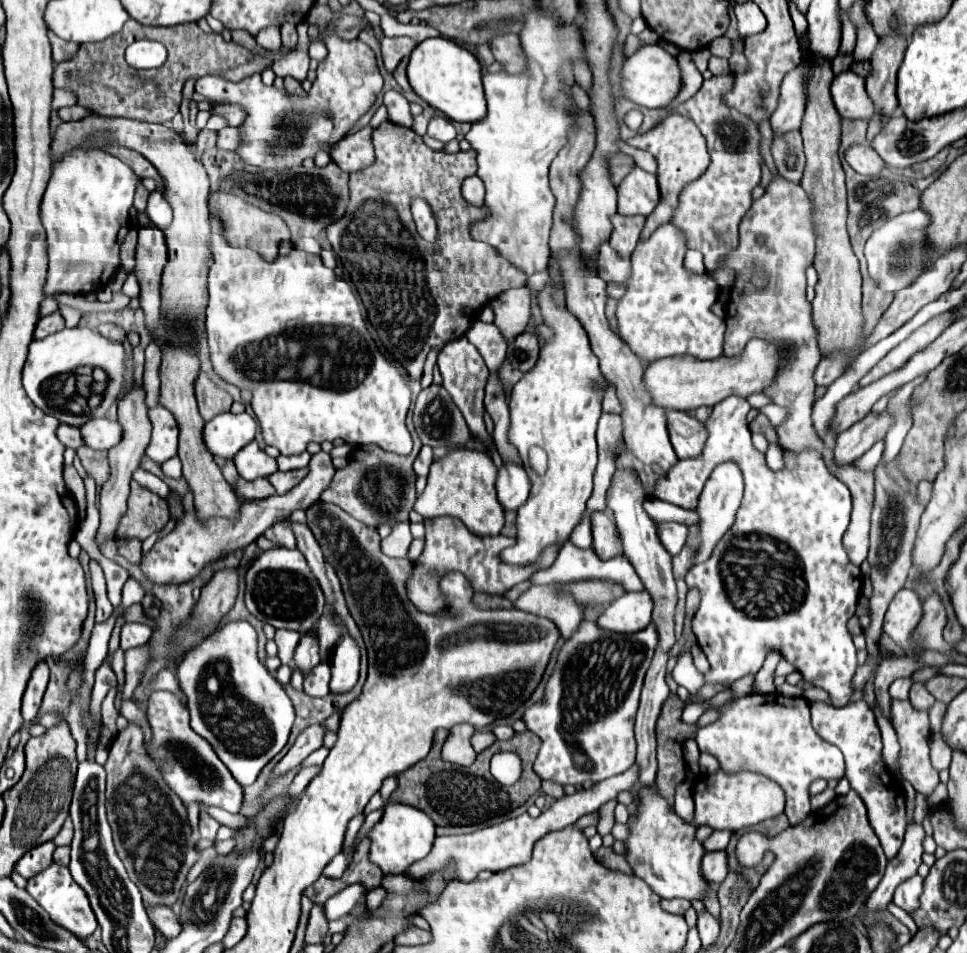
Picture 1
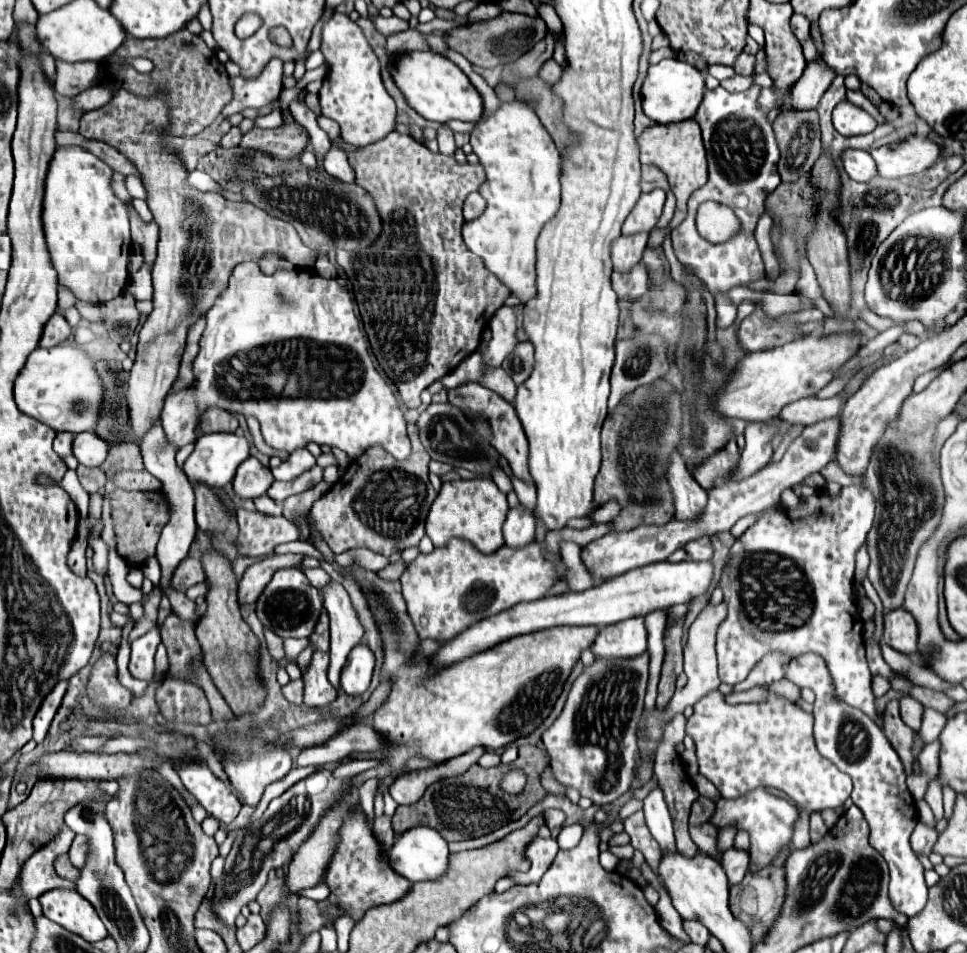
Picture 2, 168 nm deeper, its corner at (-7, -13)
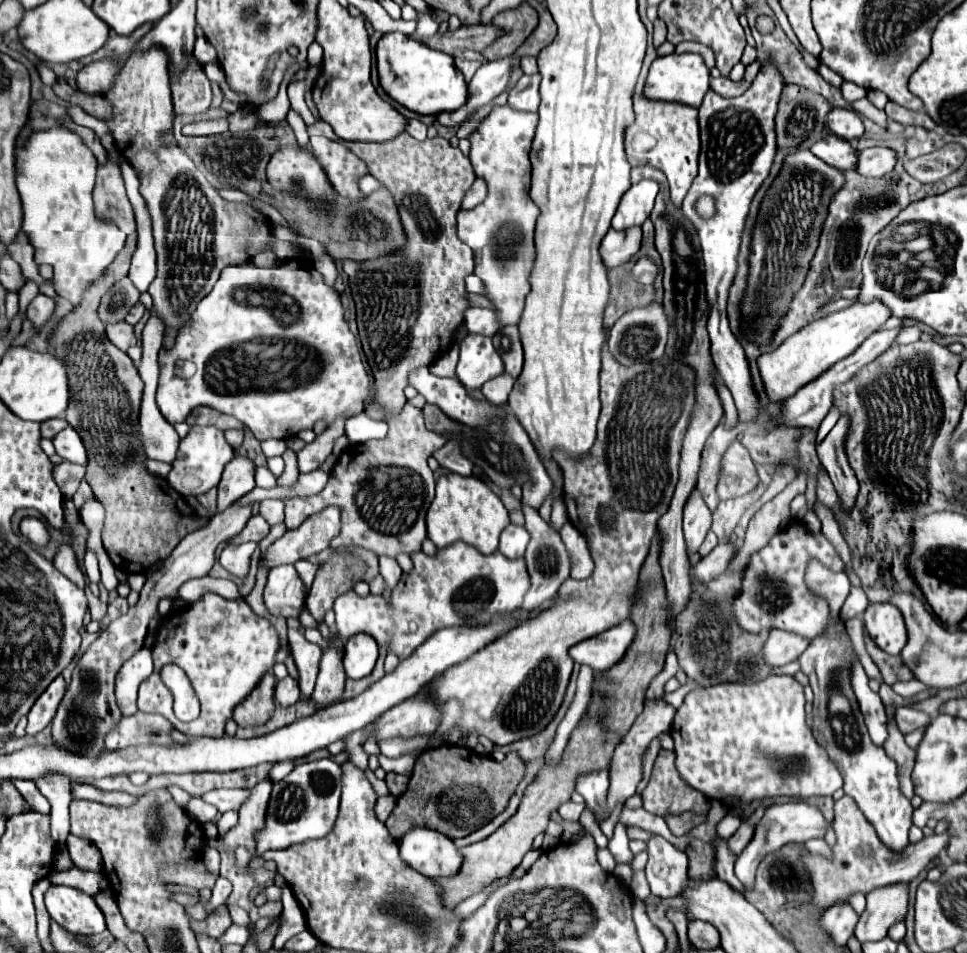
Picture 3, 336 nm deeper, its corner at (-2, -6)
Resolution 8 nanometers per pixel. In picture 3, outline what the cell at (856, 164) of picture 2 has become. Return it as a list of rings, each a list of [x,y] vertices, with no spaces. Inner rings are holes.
[[[827,136],[811,146],[811,152],[817,154],[823,162],[829,166],[845,172],[845,170],[855,170],[857,168],[857,150],[845,142],[843,138],[837,136]]]

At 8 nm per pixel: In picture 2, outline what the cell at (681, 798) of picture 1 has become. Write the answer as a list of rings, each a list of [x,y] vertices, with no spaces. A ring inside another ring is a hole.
[[[710,823],[700,825],[700,827],[690,827],[690,837],[692,841],[698,845],[698,849],[706,855],[712,855],[712,859],[718,859],[720,851],[718,851],[718,829]]]

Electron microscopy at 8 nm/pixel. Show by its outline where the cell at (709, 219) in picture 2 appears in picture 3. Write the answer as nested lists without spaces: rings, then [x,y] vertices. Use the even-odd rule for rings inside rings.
[[[701,196],[701,198],[697,200],[697,204],[695,204],[695,210],[697,210],[697,214],[699,214],[701,218],[713,218],[713,214],[717,212],[717,210],[715,210],[715,198],[711,198],[711,196]]]

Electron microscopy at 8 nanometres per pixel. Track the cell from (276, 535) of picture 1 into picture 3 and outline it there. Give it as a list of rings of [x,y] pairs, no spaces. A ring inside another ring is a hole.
[[[251,516],[249,522],[245,524],[245,528],[231,540],[231,544],[243,544],[243,542],[259,542],[269,534],[269,524],[265,522],[265,518],[261,516]]]

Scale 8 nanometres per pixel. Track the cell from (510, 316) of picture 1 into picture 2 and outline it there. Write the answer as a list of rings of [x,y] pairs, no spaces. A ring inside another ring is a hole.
[[[500,307],[490,321],[492,339],[482,341],[478,353],[484,357],[484,365],[488,369],[496,369],[502,365],[504,357],[516,347],[516,315],[510,307]]]

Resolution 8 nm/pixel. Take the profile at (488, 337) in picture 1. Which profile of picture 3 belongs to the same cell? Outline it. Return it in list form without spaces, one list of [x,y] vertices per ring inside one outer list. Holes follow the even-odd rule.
[[[501,374],[501,376],[493,378],[491,382],[485,382],[483,388],[481,388],[481,392],[483,392],[485,398],[491,398],[491,402],[495,402],[495,404],[501,406],[501,404],[507,402],[509,392],[513,390],[513,382],[515,382],[515,378],[507,376],[507,374]]]

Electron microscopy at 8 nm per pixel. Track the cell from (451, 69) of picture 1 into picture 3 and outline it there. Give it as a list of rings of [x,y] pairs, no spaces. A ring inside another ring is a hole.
[[[391,32],[383,34],[377,44],[377,70],[379,70],[379,84],[381,88],[401,106],[409,108],[417,114],[439,114],[451,112],[467,102],[467,82],[457,70],[453,58],[445,52],[431,50],[425,44],[413,40],[411,36]]]

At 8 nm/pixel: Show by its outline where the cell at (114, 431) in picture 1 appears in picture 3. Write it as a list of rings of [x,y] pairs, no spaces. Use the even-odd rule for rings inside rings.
[[[67,426],[65,430],[61,430],[55,440],[55,450],[57,454],[63,458],[63,460],[69,460],[69,462],[75,462],[75,464],[87,464],[87,450],[85,450],[85,444],[81,440],[81,436],[77,434],[75,428]]]

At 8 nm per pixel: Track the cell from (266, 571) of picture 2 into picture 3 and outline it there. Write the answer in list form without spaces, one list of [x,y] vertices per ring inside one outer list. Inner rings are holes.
[[[329,508],[311,516],[303,526],[287,530],[285,536],[275,540],[259,564],[269,570],[279,564],[293,564],[299,558],[311,558],[327,548],[327,542],[339,532],[339,510]]]

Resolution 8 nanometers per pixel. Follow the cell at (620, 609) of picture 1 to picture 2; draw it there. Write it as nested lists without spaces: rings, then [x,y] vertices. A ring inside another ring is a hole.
[[[634,617],[628,621],[620,621],[616,625],[608,625],[600,629],[600,635],[592,643],[594,657],[636,657],[646,651],[646,627],[642,617]]]

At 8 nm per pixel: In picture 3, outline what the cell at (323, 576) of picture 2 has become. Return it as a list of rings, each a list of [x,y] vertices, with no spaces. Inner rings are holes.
[[[453,542],[435,556],[413,552],[411,558],[413,570],[401,576],[389,601],[373,594],[362,598],[353,590],[337,596],[333,612],[341,640],[347,640],[355,632],[365,632],[391,648],[399,660],[405,660],[433,632],[445,626],[475,626],[475,622],[485,622],[491,614],[519,608],[531,588],[523,558],[511,560],[501,552],[481,554],[465,542]]]

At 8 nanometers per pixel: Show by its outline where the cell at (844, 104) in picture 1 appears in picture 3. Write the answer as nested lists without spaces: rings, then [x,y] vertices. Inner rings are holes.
[[[833,108],[827,116],[827,126],[833,134],[845,140],[855,140],[865,132],[861,116],[855,110],[845,110],[845,108]]]

